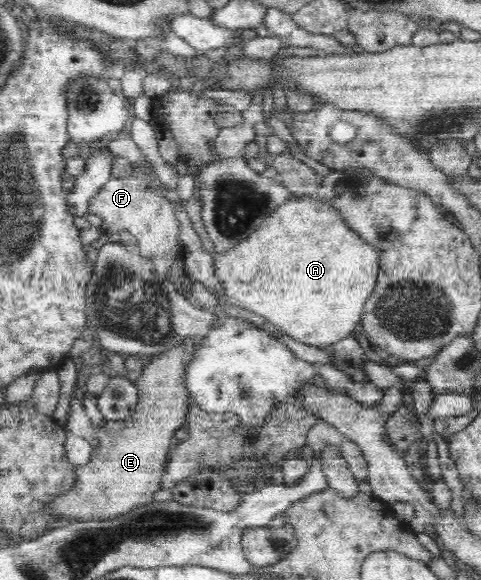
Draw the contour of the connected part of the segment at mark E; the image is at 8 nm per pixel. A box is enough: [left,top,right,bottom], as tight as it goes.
[60,340,194,521]

